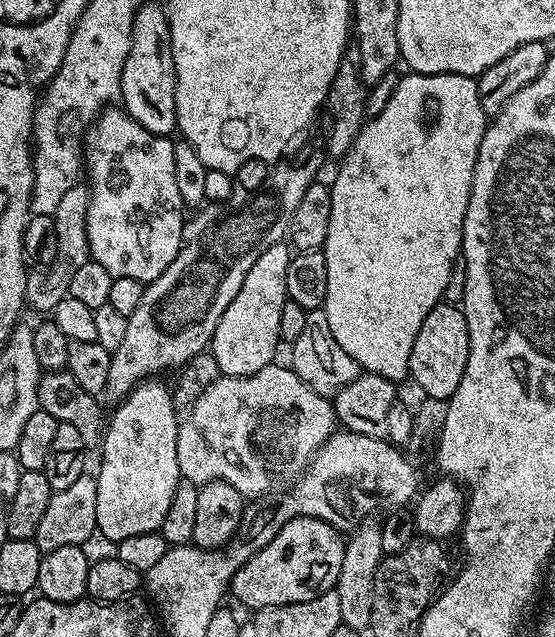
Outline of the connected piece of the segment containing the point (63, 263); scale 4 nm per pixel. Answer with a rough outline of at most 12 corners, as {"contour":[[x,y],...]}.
{"contour":[[65,192],[52,215],[57,249],[32,271],[26,303],[50,313],[90,261],[90,194]]}

